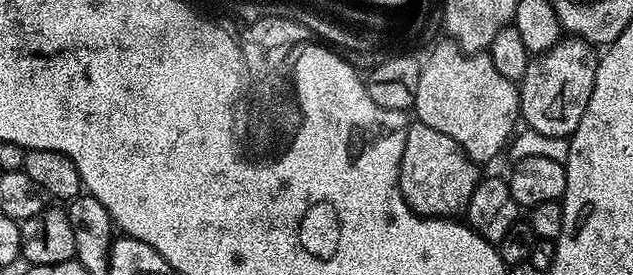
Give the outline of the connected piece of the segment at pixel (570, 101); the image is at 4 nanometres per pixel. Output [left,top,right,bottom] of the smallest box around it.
[518,37,597,137]

